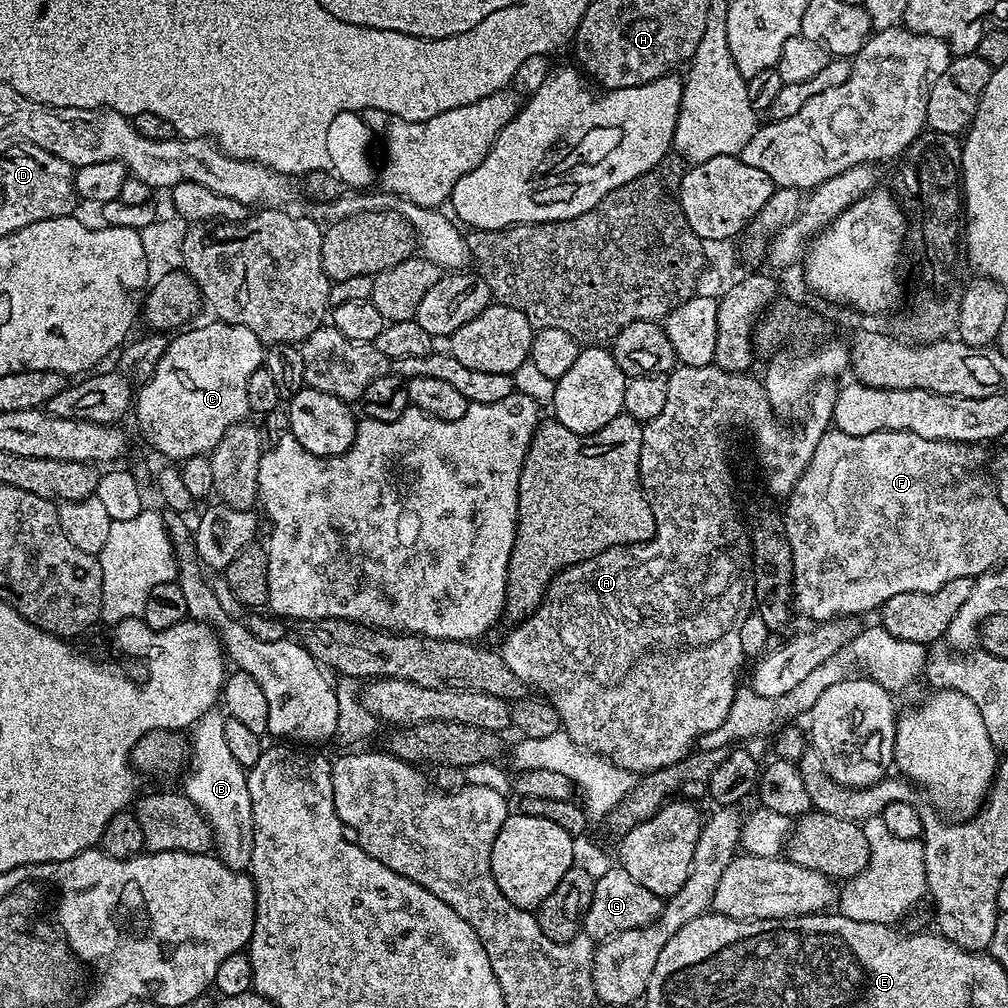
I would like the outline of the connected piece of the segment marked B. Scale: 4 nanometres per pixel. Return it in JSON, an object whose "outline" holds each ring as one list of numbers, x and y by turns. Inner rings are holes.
{"outline":[[211,710,192,725,192,773,185,778,182,791,190,798,190,802,194,802,194,806,202,810,202,814,210,822,215,855,219,856,228,868,248,870,252,866,254,850,254,814,248,789,248,774,238,762,238,758,230,754,230,746,226,746,224,722,225,717,219,711]]}

